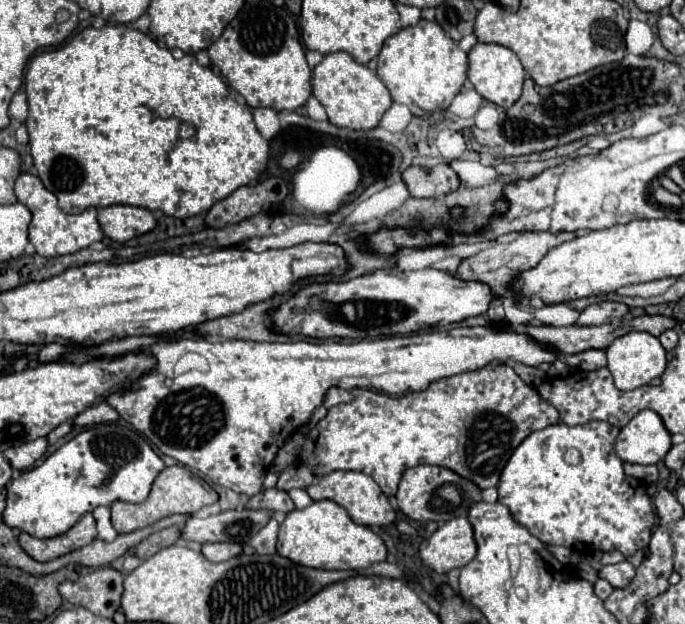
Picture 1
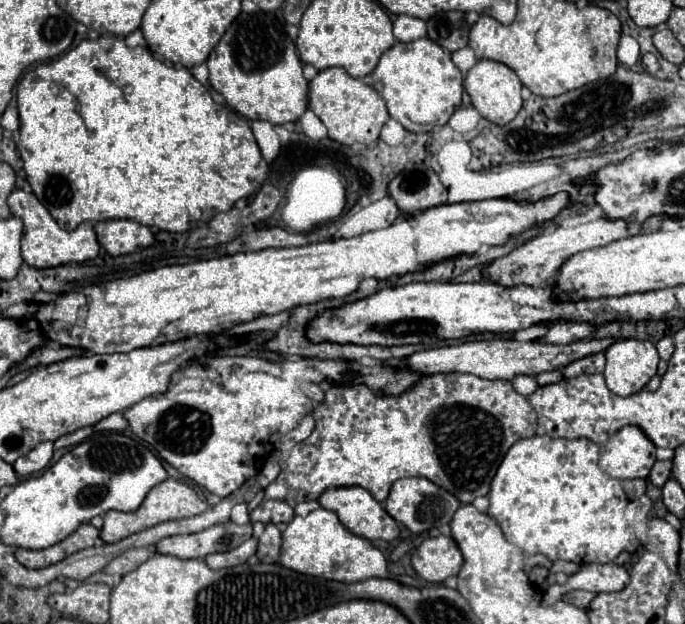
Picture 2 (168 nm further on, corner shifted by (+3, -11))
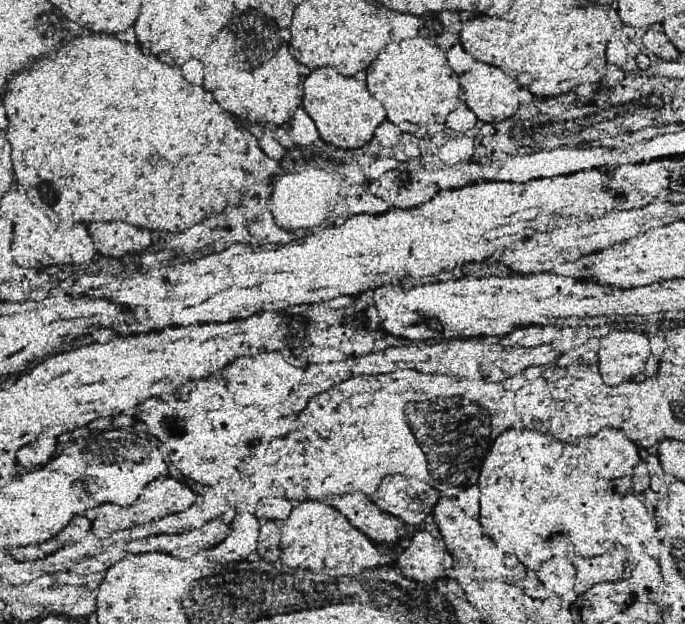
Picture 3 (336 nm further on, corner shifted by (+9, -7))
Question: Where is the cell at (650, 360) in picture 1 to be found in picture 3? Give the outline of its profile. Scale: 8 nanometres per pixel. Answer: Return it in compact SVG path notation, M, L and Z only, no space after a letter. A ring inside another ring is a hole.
M635 329L611 331L599 347L599 369L609 385L635 379L651 357L649 339Z

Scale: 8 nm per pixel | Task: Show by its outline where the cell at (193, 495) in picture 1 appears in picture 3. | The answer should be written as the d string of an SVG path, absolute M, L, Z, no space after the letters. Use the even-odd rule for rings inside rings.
M157 477L153 483L149 483L143 493L139 495L139 499L131 505L113 505L113 503L103 503L97 507L97 519L92 522L91 532L96 540L105 539L109 535L113 535L115 531L121 531L121 529L129 529L133 525L141 525L141 523L149 523L149 521L155 521L155 519L161 519L165 515L171 515L171 513L179 513L187 507L191 507L193 503L197 501L197 493L187 487L185 483L181 483L179 479L175 477Z

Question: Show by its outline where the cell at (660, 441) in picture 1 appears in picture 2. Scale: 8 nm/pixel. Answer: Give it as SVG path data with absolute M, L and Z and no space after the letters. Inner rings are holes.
M635 425L619 429L599 451L599 469L615 479L645 479L655 463L655 445Z

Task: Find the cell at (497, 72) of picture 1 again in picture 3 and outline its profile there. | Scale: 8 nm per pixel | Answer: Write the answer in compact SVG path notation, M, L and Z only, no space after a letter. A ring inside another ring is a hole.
M475 63L461 75L467 107L485 123L511 117L519 107L519 85L503 69L487 63Z

